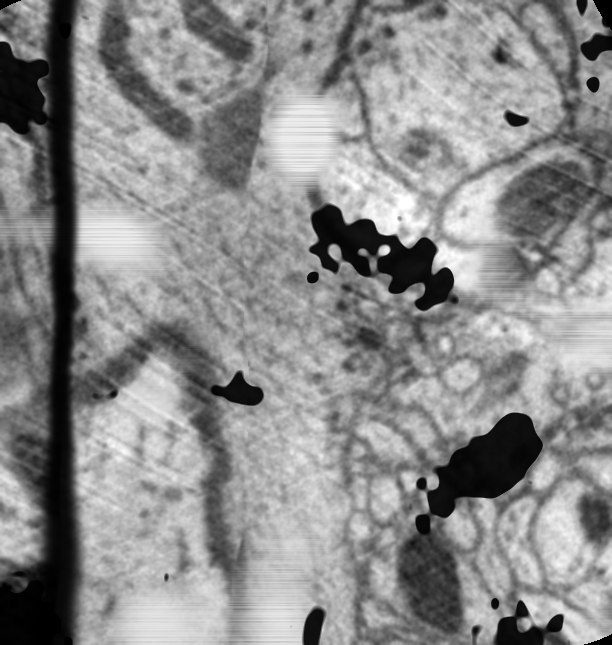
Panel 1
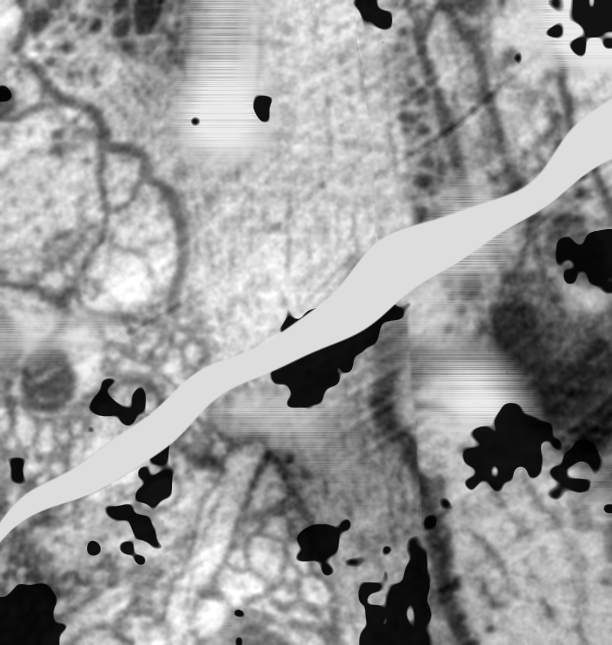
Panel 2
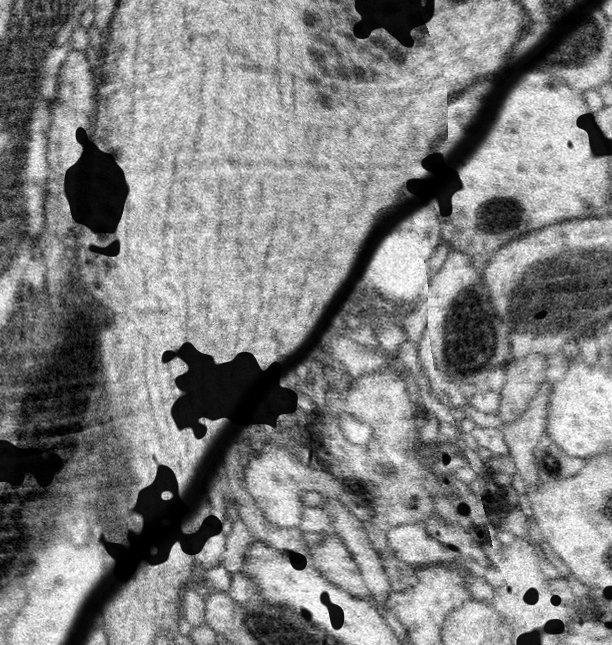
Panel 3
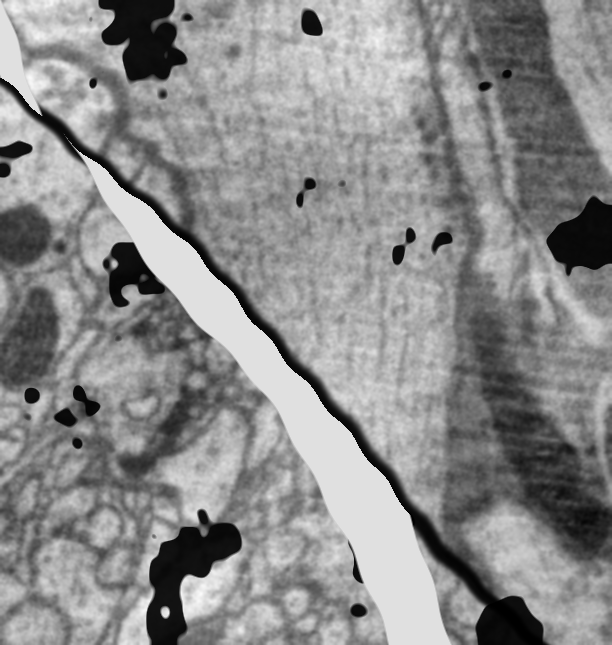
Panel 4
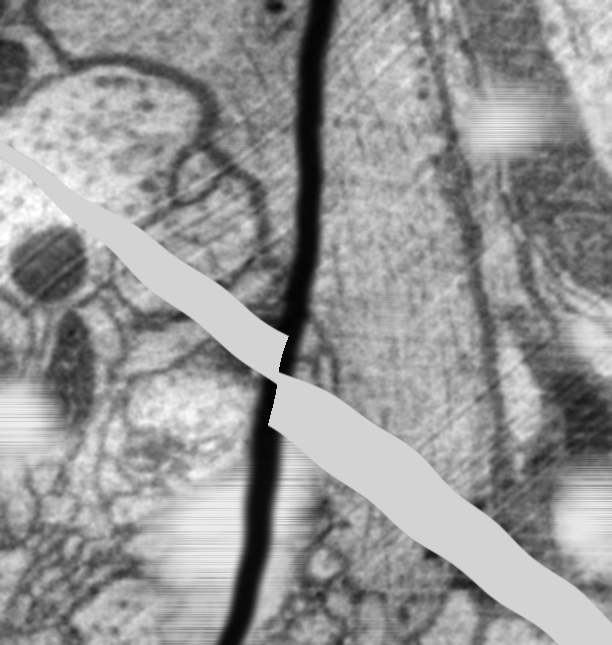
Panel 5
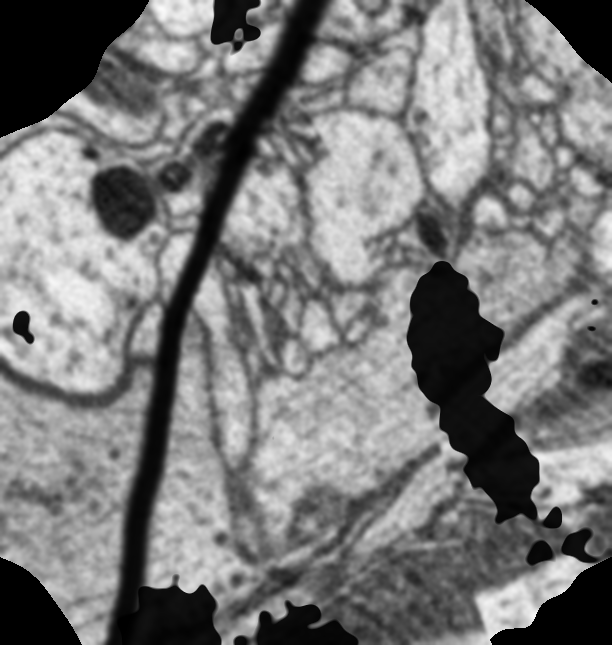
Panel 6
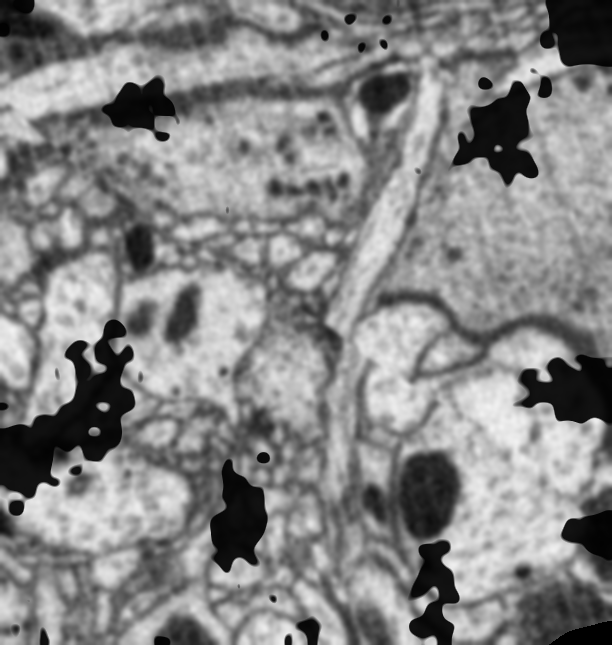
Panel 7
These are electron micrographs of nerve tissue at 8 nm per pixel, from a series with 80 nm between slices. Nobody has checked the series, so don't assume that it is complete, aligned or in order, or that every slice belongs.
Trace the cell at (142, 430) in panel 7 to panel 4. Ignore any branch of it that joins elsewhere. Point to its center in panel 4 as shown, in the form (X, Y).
(103, 528)

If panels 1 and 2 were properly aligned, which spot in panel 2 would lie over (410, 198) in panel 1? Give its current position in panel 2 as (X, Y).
(93, 275)

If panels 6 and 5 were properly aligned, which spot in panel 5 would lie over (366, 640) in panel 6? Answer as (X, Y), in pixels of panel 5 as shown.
(555, 127)

